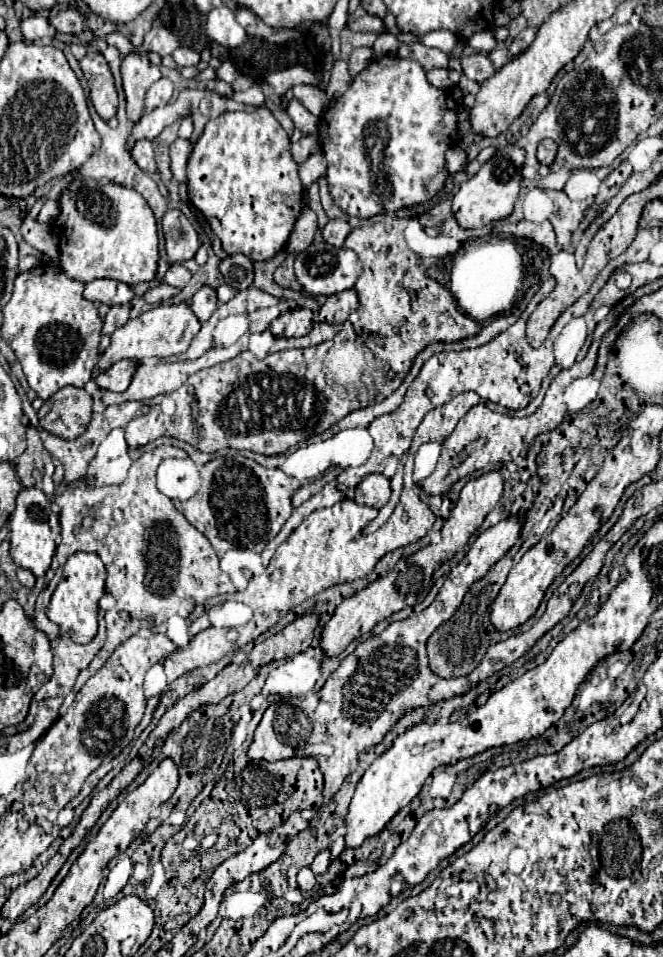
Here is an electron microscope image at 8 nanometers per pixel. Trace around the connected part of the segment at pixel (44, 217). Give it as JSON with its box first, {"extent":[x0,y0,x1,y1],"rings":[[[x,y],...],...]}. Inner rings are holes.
{"extent":[37,200,59,222],"rings":[[[45,200],[45,204],[43,204],[37,220],[39,222],[51,222],[57,212],[59,212],[59,206],[55,206],[55,200]]]}

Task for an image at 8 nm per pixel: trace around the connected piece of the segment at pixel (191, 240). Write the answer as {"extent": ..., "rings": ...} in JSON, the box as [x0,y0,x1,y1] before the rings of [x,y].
{"extent":[163,208,199,264],"rings":[[[171,208],[163,214],[163,234],[165,234],[165,250],[169,264],[191,260],[199,248],[199,236],[195,226],[187,220],[187,216]]]}

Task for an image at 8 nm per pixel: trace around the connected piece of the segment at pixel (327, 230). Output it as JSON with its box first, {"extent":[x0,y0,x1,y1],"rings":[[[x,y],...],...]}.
{"extent":[323,220,351,248],"rings":[[[329,220],[323,228],[323,240],[331,246],[341,248],[349,232],[351,232],[351,226],[345,220]]]}

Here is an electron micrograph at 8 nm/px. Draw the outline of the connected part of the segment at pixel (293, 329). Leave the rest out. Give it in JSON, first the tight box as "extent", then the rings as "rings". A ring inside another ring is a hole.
{"extent":[269,308,313,338],"rings":[[[293,308],[277,316],[269,330],[273,336],[285,336],[285,338],[299,338],[309,334],[313,328],[313,312],[307,308]]]}

